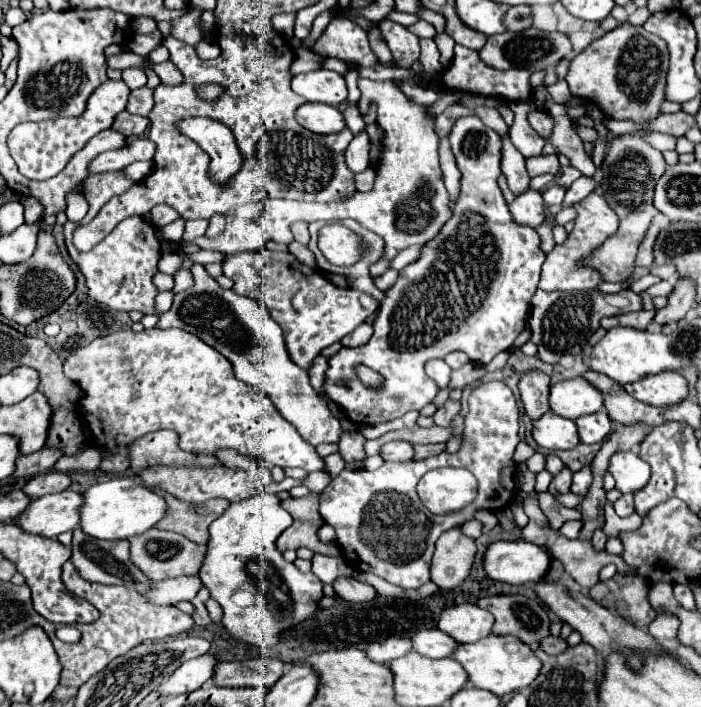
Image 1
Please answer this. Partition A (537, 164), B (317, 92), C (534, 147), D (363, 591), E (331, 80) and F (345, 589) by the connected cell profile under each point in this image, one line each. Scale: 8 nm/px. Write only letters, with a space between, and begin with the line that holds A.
A
B E
C
D F

